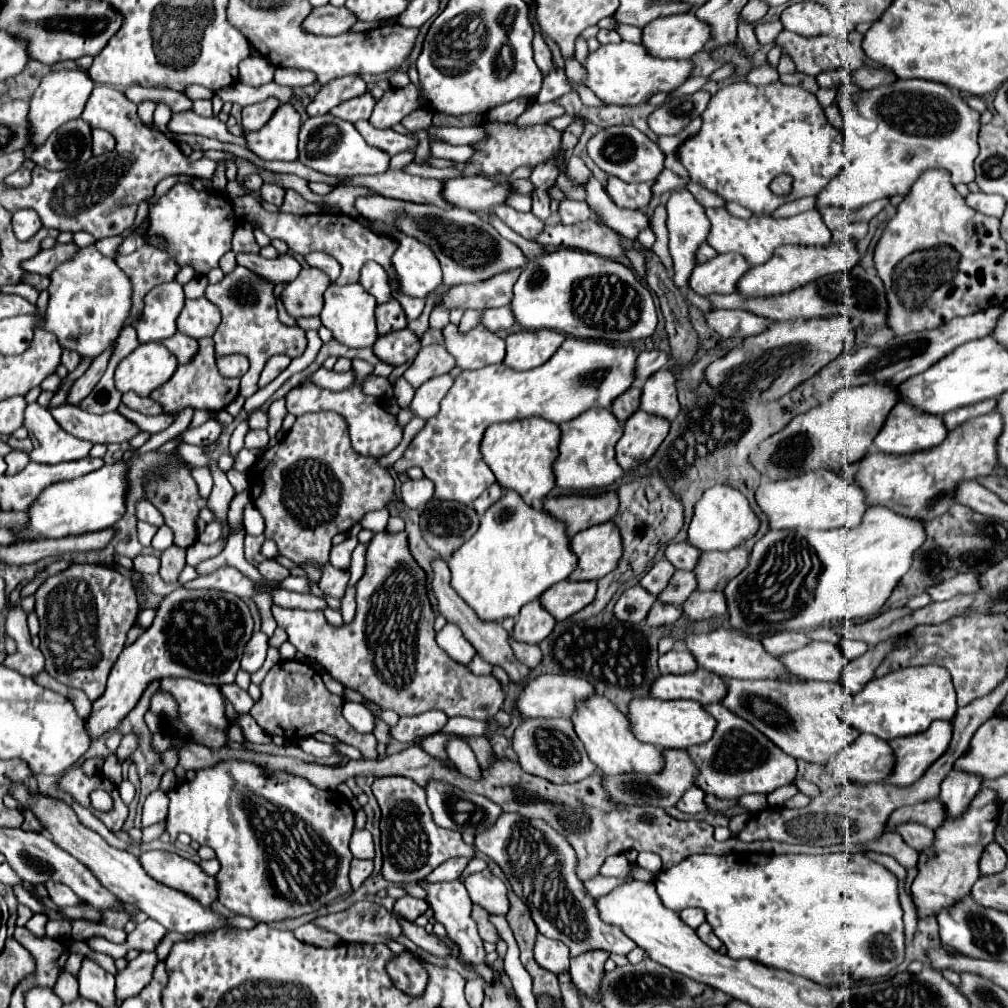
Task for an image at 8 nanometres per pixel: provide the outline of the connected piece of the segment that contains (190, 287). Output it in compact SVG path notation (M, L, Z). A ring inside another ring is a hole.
M195 276L191 282L187 282L185 286L183 286L183 290L185 290L185 296L187 298L201 298L201 296L205 296L205 288L207 288L207 276Z

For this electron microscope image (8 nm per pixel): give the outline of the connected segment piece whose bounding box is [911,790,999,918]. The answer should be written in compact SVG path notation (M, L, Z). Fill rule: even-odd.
M979 790L979 794L975 796L975 800L969 806L969 810L961 818L955 818L953 822L945 822L943 826L939 826L935 830L937 842L933 842L933 850L929 850L929 854L921 854L919 874L917 874L915 882L911 884L911 896L913 896L915 910L917 910L917 918L937 916L941 910L949 910L955 902L959 902L961 898L971 894L971 886L981 876L981 872L979 872L981 852L993 840L993 830L997 826L997 822L995 822L997 810L999 810L999 802L997 802L997 798L993 798L993 792L991 790Z

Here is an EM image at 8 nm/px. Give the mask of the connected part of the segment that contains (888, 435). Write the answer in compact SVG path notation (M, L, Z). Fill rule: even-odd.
M899 402L887 416L875 438L875 448L883 454L913 454L939 446L947 436L945 424L933 414L917 414Z

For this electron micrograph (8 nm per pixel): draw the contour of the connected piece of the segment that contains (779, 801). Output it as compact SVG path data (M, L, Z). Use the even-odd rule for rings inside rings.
M791 782L791 784L785 784L785 786L781 786L781 788L777 788L777 790L773 790L769 796L767 796L767 800L769 800L769 806L783 806L789 798L793 798L795 794L799 794L799 788L795 786L795 782Z

